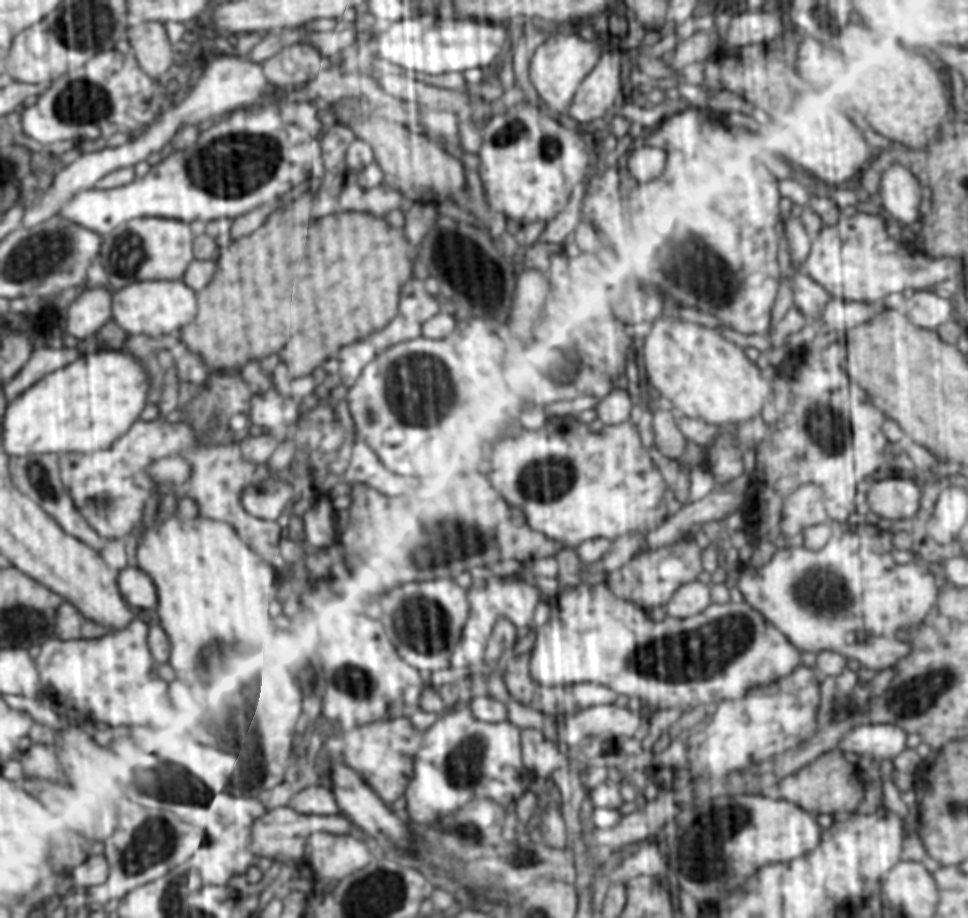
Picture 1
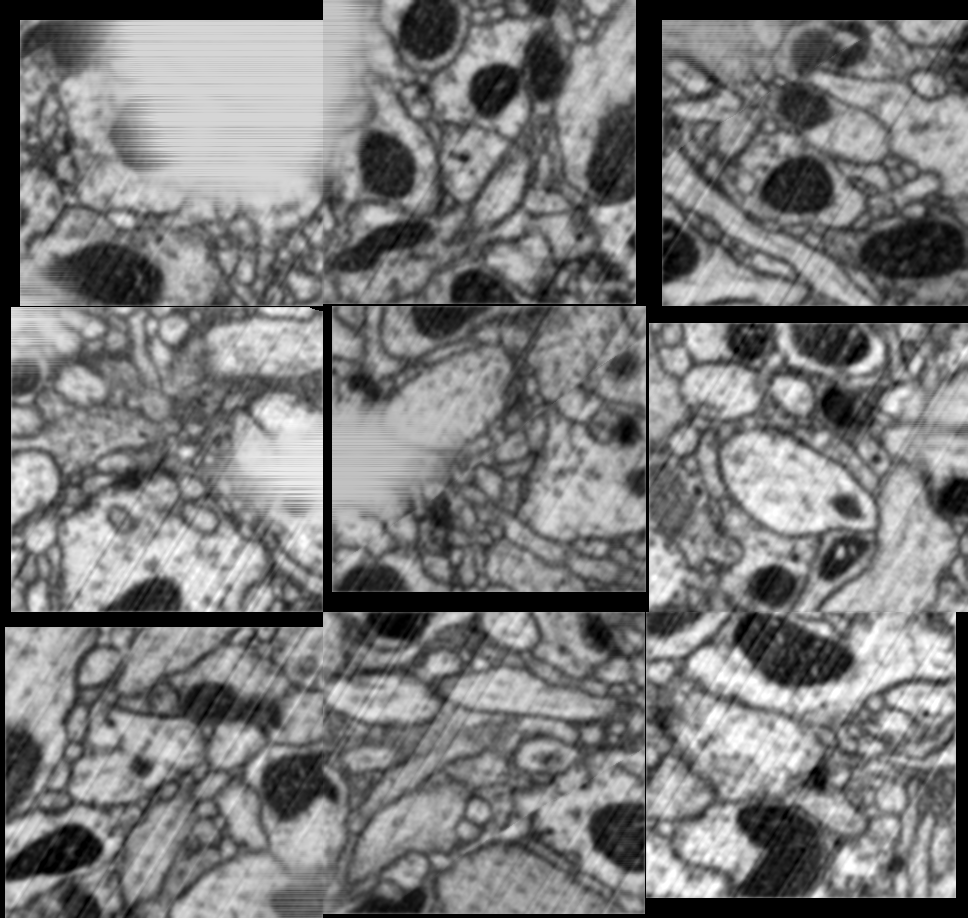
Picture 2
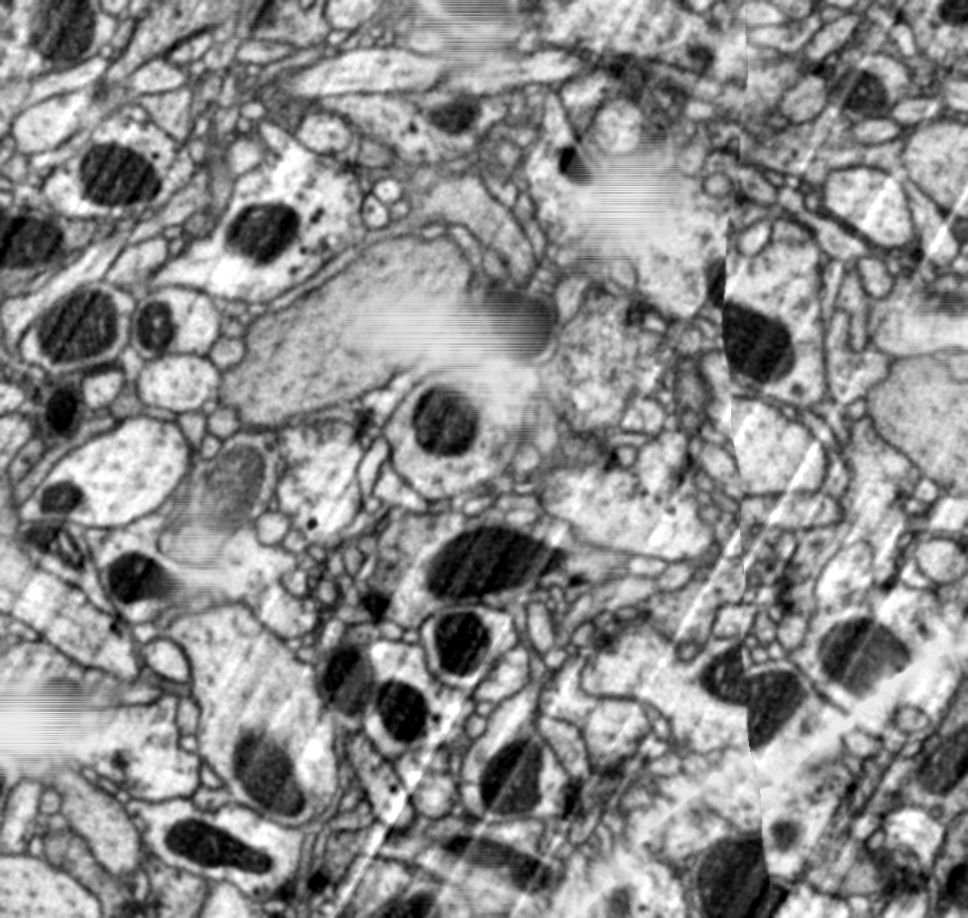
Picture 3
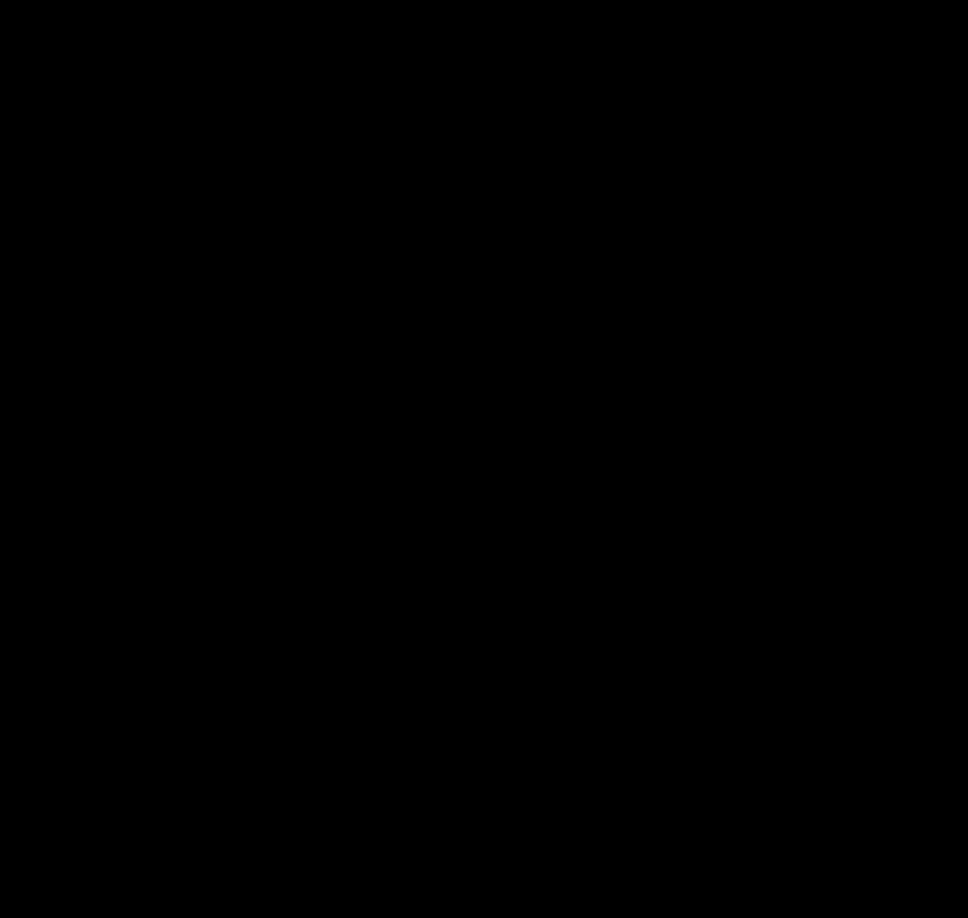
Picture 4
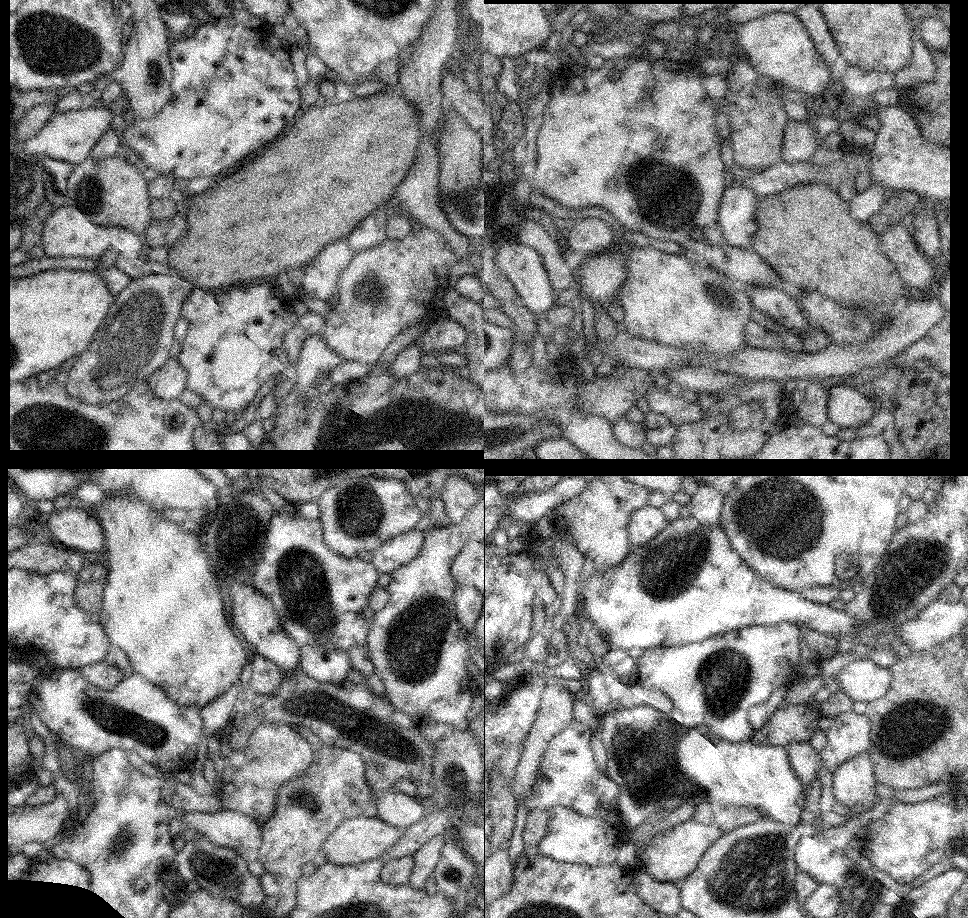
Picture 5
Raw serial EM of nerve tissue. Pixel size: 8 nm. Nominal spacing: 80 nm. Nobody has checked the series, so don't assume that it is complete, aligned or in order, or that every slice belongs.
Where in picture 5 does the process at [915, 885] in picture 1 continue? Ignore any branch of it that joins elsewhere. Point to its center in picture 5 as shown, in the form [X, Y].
[852, 781]

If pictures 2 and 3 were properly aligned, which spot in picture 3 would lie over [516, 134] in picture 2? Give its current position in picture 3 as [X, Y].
[378, 753]

